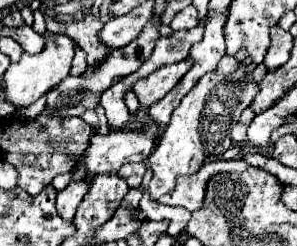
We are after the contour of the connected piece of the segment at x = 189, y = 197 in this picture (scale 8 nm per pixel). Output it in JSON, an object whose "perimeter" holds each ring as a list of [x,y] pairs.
{"perimeter":[[[233,159],[233,161],[213,161],[199,171],[199,175],[191,175],[191,179],[179,179],[179,187],[175,187],[173,193],[163,195],[163,199],[157,199],[163,205],[181,205],[189,211],[197,211],[203,207],[205,199],[205,189],[207,183],[213,175],[217,173],[231,173],[231,171],[247,171],[249,165],[243,159]]]}

